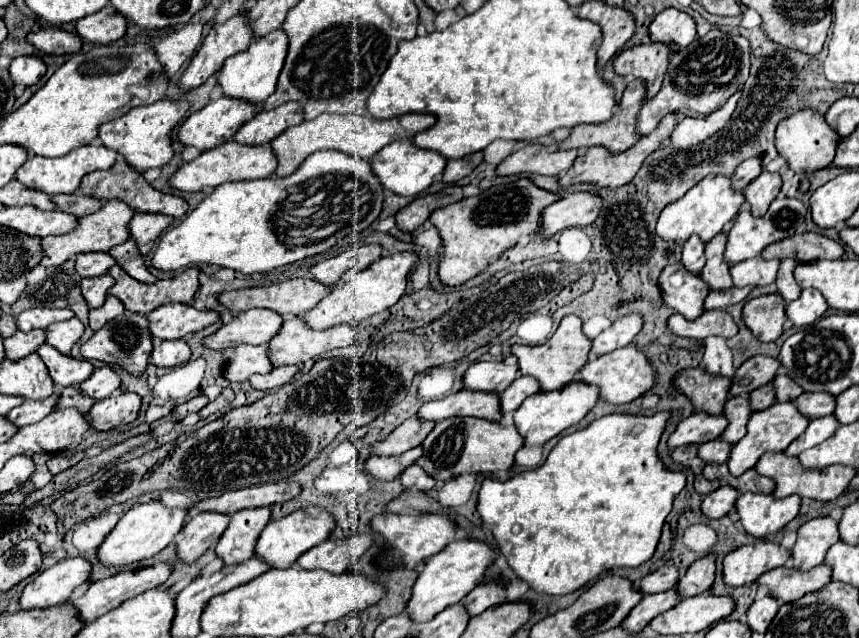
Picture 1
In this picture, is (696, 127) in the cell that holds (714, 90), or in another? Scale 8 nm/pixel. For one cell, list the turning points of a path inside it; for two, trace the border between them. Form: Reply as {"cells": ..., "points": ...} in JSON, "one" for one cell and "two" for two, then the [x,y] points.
{"cells":"two","points":[[679,118],[685,116],[691,118],[706,116],[724,106],[727,100],[733,97],[733,94],[742,89]]}

